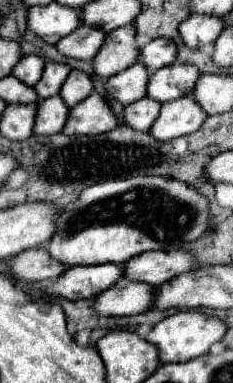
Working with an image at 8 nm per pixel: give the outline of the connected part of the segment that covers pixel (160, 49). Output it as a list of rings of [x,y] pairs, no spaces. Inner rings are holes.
[[[169,38],[151,40],[147,46],[141,48],[141,60],[149,70],[159,70],[163,66],[173,64],[177,58],[177,46]]]

